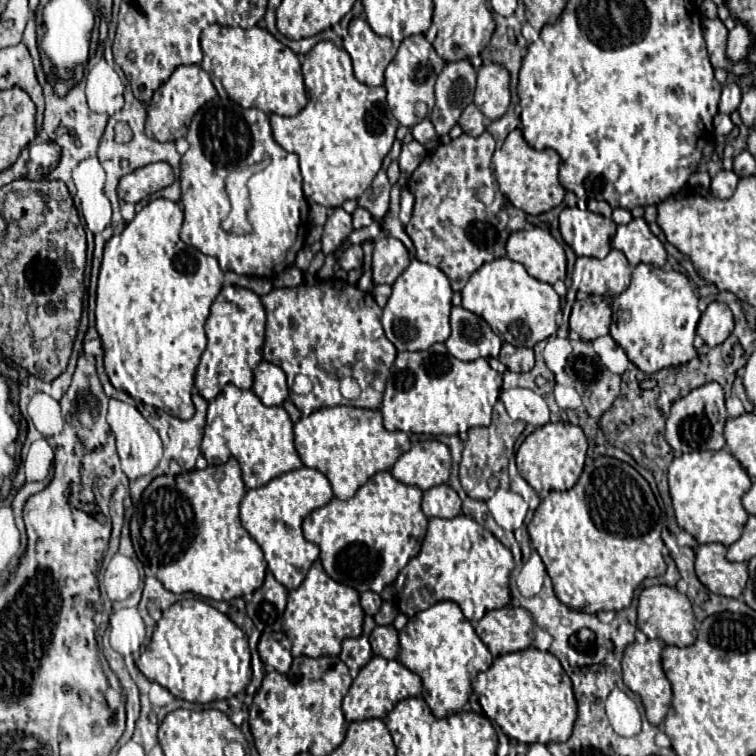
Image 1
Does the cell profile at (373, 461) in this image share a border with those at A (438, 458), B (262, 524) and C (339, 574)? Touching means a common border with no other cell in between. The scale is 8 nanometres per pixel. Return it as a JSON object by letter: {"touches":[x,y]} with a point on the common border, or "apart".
{"A":{"touches":[400,456]},"B":{"touches":[324,475]},"C":{"touches":[361,485]}}

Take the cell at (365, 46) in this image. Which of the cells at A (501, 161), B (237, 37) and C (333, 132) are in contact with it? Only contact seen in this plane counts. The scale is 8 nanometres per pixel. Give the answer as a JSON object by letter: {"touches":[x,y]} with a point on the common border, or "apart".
{"A":"apart","B":"apart","C":{"touches":[354,72]}}

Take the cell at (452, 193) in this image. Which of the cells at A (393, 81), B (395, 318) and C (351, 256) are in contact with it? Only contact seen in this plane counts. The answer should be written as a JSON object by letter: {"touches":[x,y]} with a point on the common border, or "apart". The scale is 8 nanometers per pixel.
{"A":"apart","B":{"touches":[440,269]},"C":"apart"}

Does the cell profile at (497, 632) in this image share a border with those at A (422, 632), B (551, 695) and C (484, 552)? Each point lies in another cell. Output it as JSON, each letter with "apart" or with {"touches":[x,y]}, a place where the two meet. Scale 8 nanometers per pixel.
{"A":{"touches":[482,641]},"B":{"touches":[513,651]},"C":{"touches":[491,609]}}

